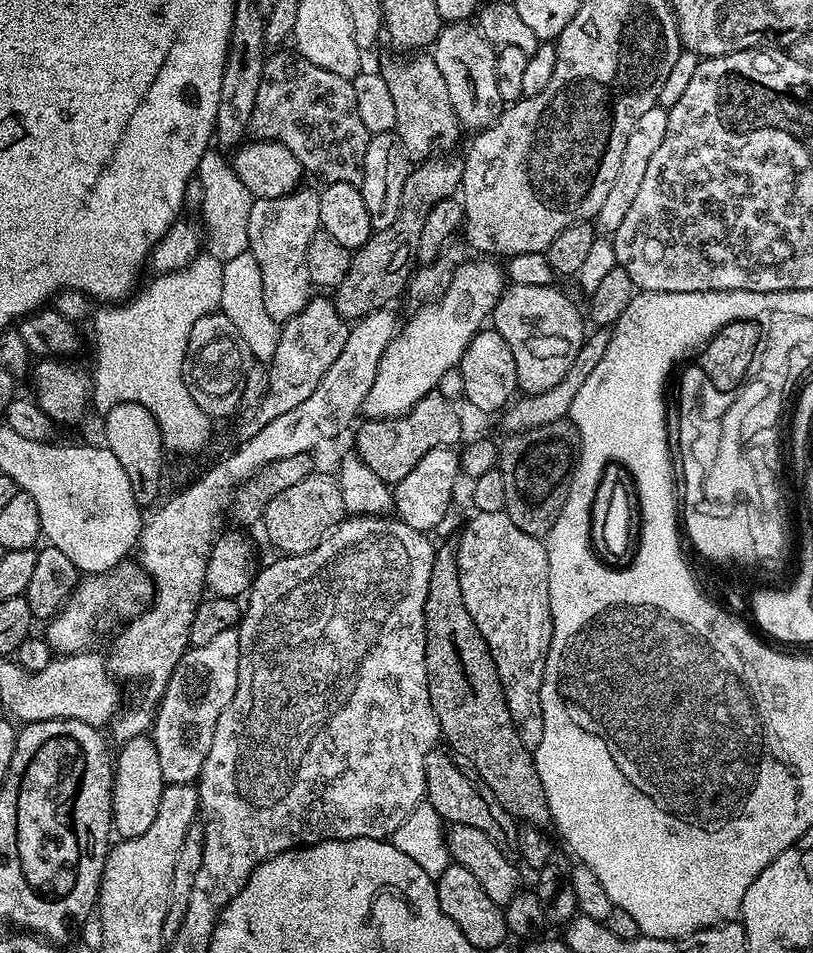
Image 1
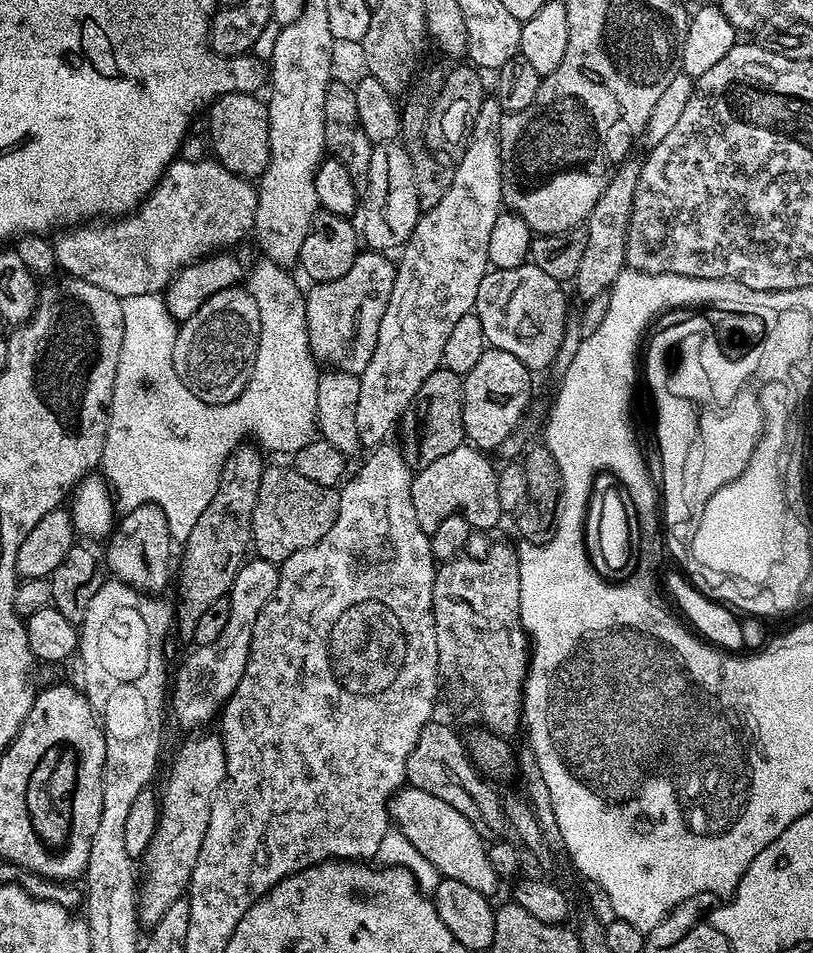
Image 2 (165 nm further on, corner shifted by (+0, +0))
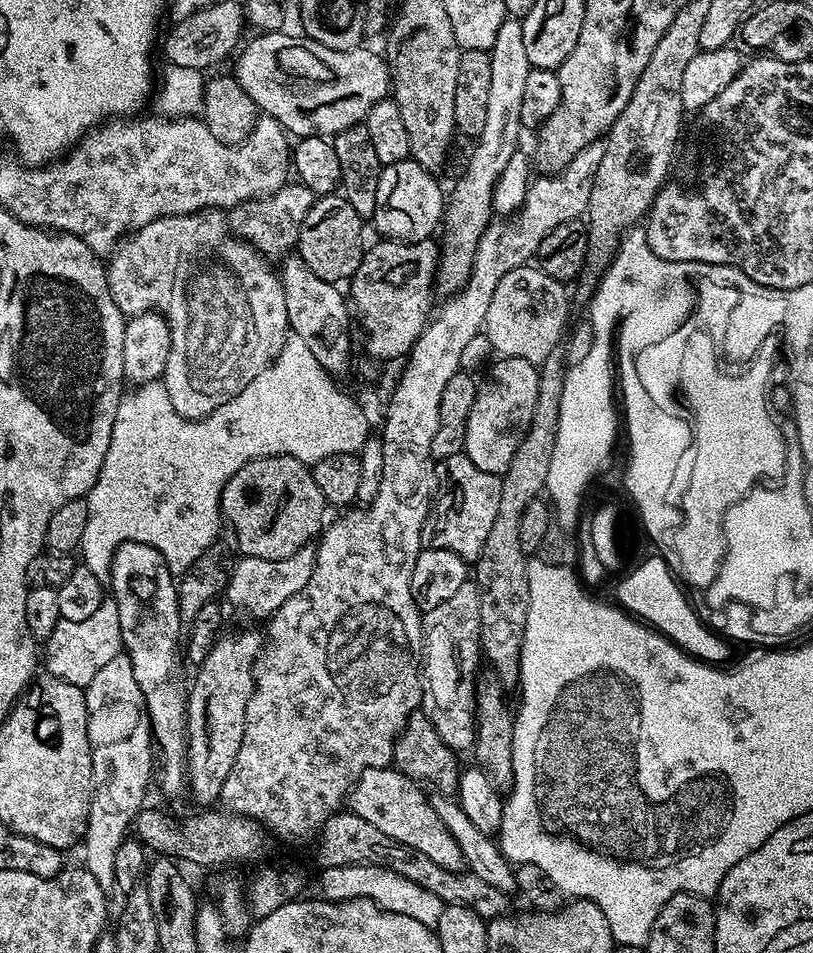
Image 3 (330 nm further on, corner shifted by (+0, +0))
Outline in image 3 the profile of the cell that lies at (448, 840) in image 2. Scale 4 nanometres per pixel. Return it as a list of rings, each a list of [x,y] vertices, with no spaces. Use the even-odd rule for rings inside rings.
[[[395,767],[367,768],[356,779],[356,784],[348,793],[346,800],[350,811],[358,814],[358,818],[366,818],[382,834],[387,834],[406,846],[414,846],[414,850],[426,854],[430,862],[442,866],[442,870],[465,871],[464,855],[458,850],[458,842],[454,842],[454,834],[442,826],[442,818],[432,809],[431,799],[426,795],[425,789],[409,776],[403,776]]]

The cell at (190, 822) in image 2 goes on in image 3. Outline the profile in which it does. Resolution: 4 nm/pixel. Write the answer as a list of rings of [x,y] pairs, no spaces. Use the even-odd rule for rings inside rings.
[[[244,628],[241,632],[221,635],[220,639],[206,654],[204,661],[198,665],[196,677],[187,689],[187,781],[186,788],[200,806],[212,806],[220,800],[222,786],[226,786],[226,778],[230,770],[234,770],[234,758],[238,758],[238,749],[242,746],[242,734],[246,730],[246,702],[250,702],[250,694],[256,689],[256,660],[260,657],[260,649],[264,647],[264,636],[252,628]]]

